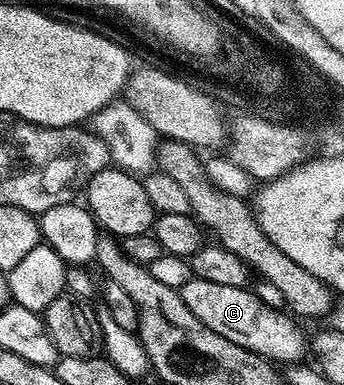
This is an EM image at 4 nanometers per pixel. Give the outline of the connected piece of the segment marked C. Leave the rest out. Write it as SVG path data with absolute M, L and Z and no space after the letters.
M194 276L183 285L180 295L186 308L202 324L274 364L284 362L286 366L295 365L301 363L307 355L308 338L294 322L296 320L289 313L266 305L255 291L247 287L227 287L226 284L215 284Z

